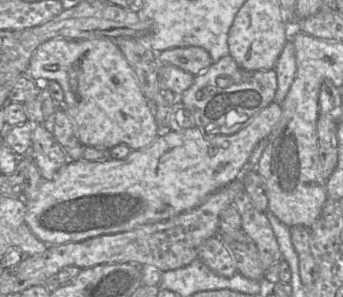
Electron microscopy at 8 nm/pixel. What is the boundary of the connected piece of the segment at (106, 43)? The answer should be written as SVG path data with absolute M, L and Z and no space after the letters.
M108 37L47 40L34 51L27 75L40 82L55 80L61 86L63 109L83 146L110 150L126 144L131 150L138 150L150 145L161 133L135 72L114 40Z

